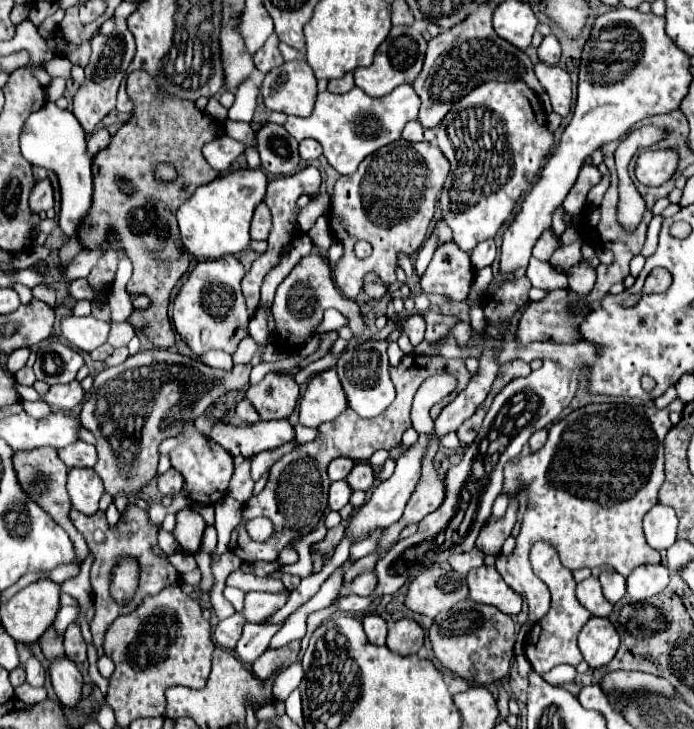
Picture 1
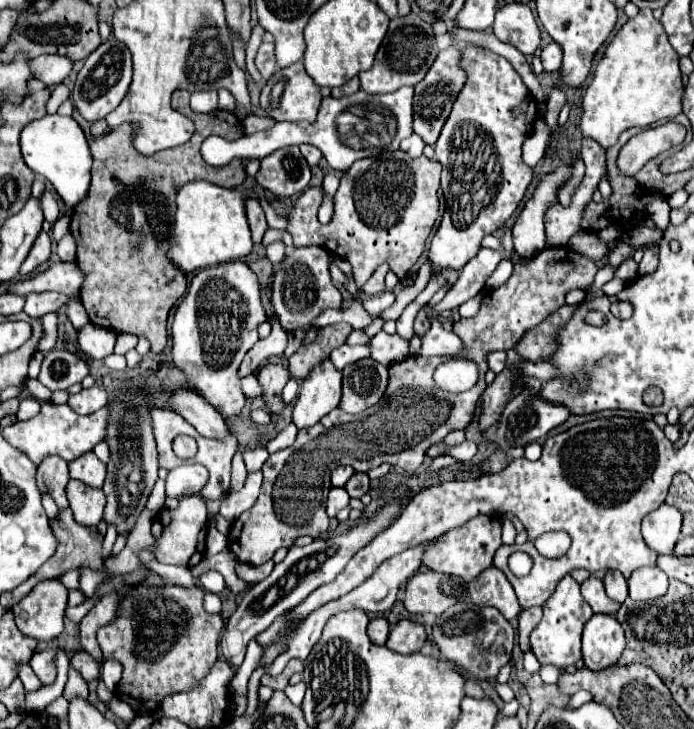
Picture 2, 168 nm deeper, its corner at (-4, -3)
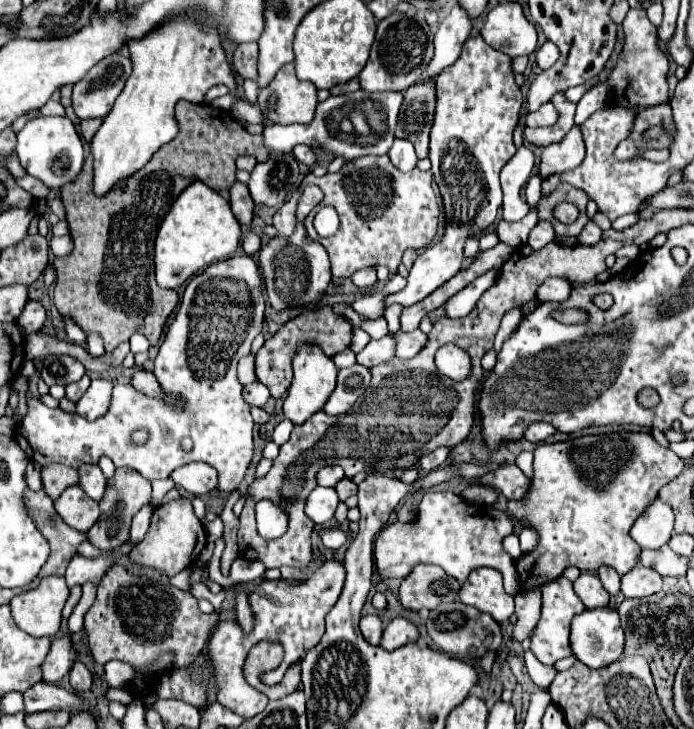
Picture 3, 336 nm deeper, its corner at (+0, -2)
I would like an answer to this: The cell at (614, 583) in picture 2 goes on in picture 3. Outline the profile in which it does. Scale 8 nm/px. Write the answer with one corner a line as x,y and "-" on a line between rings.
601,566
601,568
597,570
597,576
599,576
599,580
603,582
603,588
605,588
611,596
615,596
615,594
619,592
619,574
617,574
611,566

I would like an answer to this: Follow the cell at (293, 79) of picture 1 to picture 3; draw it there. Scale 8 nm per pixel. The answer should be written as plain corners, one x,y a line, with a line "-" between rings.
285,64
259,92
257,106
273,124
311,122
317,106
317,90
311,82
295,76
293,64

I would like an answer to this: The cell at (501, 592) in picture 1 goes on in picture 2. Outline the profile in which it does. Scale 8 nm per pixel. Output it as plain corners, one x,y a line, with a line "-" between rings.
493,565
483,569
483,573
469,583
469,595
475,605
495,607
509,621
521,611
517,595
511,583
507,581
505,573
501,569
495,569

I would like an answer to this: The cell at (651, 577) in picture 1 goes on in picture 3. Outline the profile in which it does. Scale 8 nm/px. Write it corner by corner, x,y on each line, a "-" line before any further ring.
637,566
635,570
621,576
621,592
625,598
645,598
661,590
661,576
645,566

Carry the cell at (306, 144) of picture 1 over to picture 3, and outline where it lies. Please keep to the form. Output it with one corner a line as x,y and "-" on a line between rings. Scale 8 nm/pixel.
305,144
295,146
295,148
293,148
293,154
297,156
297,160
299,160
301,164
307,164
307,166
313,166
313,164
315,164
315,154
313,154
313,150
307,148

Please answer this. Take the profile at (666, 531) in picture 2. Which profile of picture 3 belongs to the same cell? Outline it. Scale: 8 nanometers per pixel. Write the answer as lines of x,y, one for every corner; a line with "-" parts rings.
655,500
635,520
631,536
641,548
661,548
673,536
673,510
665,502

